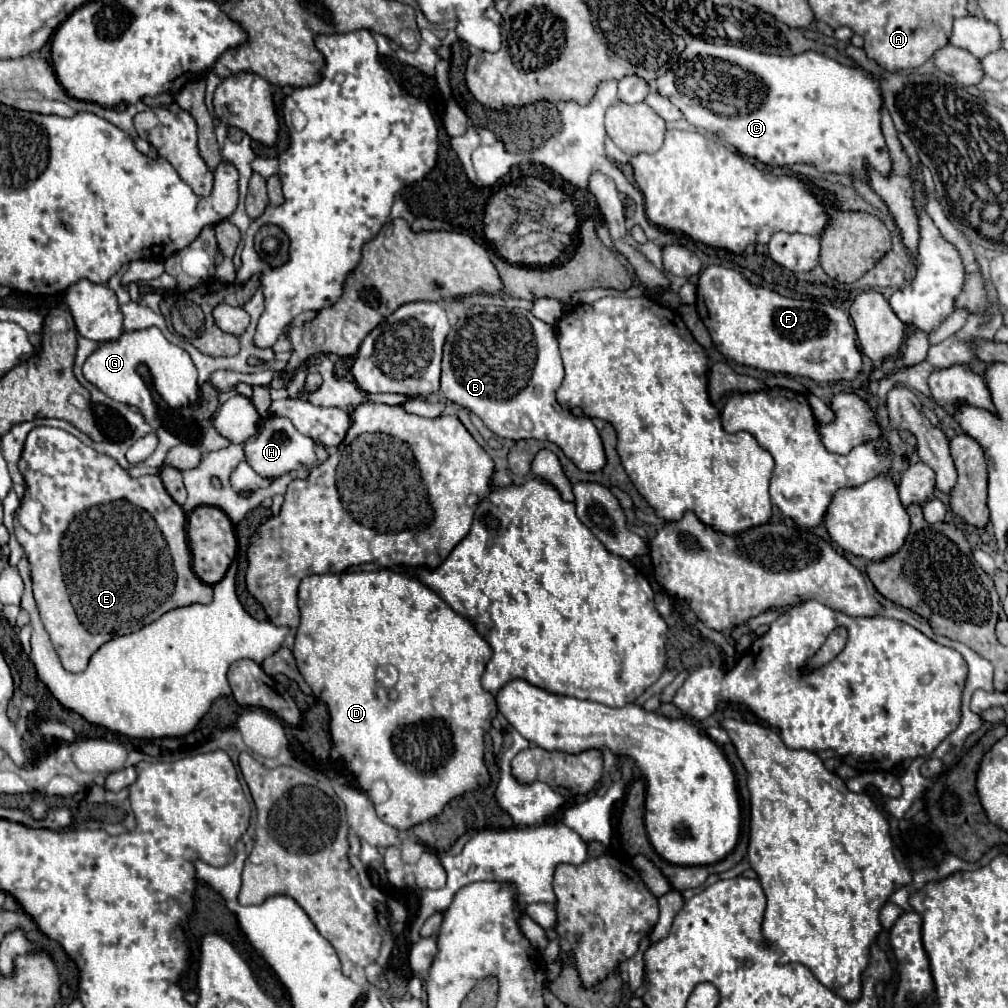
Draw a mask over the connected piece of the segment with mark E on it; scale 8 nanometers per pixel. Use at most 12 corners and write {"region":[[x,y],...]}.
{"region":[[68,431],[20,459],[14,533],[66,671],[212,601],[184,511]]}

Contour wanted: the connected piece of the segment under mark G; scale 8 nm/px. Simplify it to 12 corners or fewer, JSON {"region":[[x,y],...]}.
{"region":[[158,327],[100,343],[84,377],[110,399],[158,419],[136,371],[150,369],[168,405],[200,397],[190,355]]}

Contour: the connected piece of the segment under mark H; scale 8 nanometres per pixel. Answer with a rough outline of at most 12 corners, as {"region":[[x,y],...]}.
{"region":[[266,417],[244,443],[260,477],[316,463],[314,439],[286,417]]}

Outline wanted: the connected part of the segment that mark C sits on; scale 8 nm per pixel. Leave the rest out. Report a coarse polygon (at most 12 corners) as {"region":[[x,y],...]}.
{"region":[[694,39],[656,79],[764,165],[890,173],[882,91],[822,53]]}

